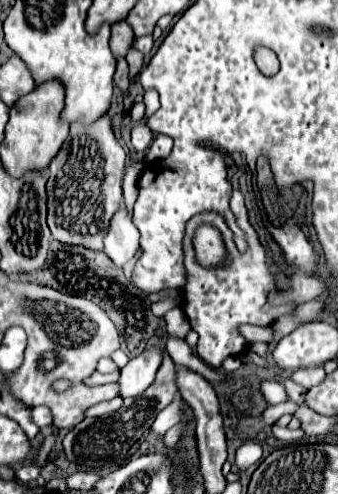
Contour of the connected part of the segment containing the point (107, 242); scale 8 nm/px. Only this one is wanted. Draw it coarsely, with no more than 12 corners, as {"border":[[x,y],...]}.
{"border":[[122,204],[110,220],[104,252],[124,266],[140,248],[140,232]]}

